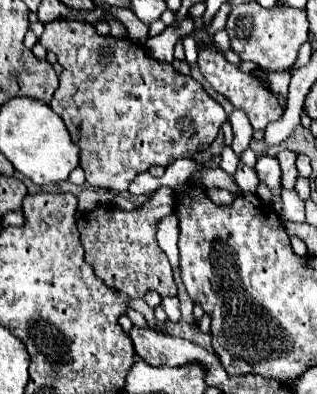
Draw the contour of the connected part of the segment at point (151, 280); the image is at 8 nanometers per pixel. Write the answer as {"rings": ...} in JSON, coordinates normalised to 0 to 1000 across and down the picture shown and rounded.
{"rings":[[[505,475],[442,530],[423,530],[410,541],[347,515],[252,546],[252,612],[265,622],[271,657],[284,657],[303,698],[334,723],[372,728],[379,739],[404,739],[410,759],[442,759],[467,739],[492,739],[505,744],[505,754],[549,754],[555,723],[543,708],[543,678],[517,637],[492,617],[492,571],[524,546],[536,546],[543,530],[549,485],[530,475]]]}

